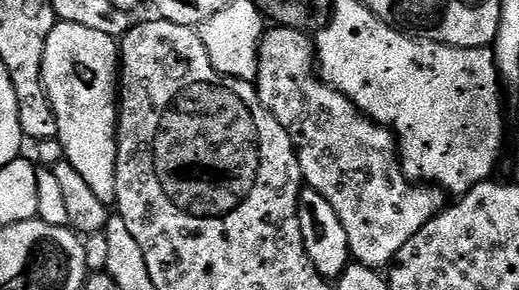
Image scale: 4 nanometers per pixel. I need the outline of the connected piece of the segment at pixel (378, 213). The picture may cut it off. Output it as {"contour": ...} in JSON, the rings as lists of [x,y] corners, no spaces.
{"contour":[[[274,26],[263,31],[258,47],[258,79],[256,87],[260,102],[288,130],[294,140],[294,151],[302,164],[303,181],[329,202],[348,234],[350,255],[357,263],[377,269],[378,252],[389,253],[408,242],[412,230],[437,216],[447,207],[448,196],[437,186],[419,186],[404,174],[400,145],[391,129],[377,124],[361,112],[343,92],[321,79],[316,71],[316,44],[311,33],[298,28]]]}

